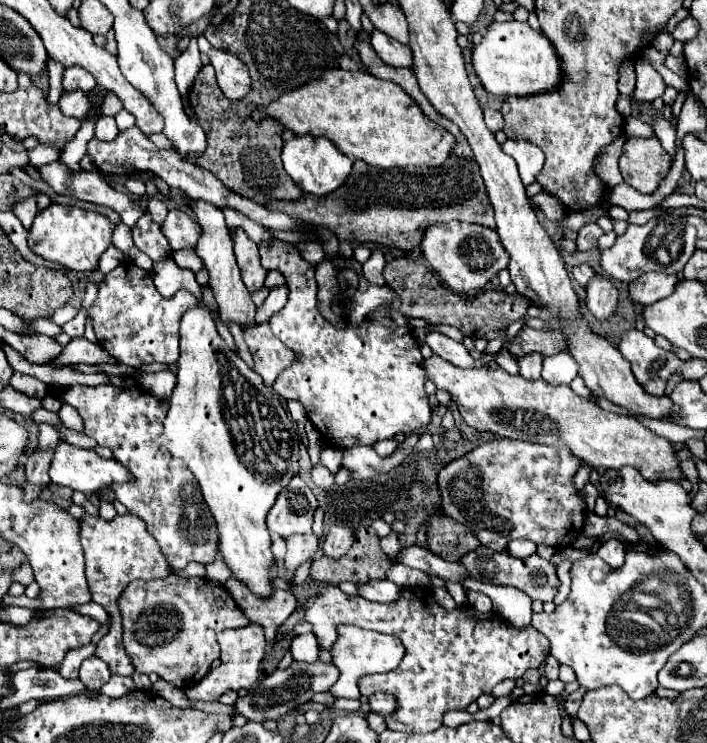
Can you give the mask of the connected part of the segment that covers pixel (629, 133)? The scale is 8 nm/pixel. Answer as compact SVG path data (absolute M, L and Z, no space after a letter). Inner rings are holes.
M627 117L626 118L626 125L624 131L627 139L632 137L653 137L656 136L653 129L650 127L649 124L643 122L642 120L634 117Z

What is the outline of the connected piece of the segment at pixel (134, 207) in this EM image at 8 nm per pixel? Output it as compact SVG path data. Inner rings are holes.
M54 161L54 163L42 165L40 173L42 173L42 179L58 195L74 195L82 201L110 207L120 215L122 223L128 227L134 227L136 219L140 219L144 215L140 201L132 201L126 193L112 189L108 183L104 183L100 179L98 171L70 173L66 169L66 165L62 165L60 161Z

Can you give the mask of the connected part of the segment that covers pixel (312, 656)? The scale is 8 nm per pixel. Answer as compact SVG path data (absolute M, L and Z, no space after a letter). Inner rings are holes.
M312 631L296 635L290 643L290 649L294 653L296 661L304 661L304 663L314 663L318 661L318 647L316 647L316 635L312 635Z

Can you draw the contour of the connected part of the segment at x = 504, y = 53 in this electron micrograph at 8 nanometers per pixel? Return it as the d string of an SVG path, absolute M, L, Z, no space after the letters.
M492 23L488 33L472 51L472 71L482 87L492 95L534 95L556 89L560 83L560 61L552 43L542 31L532 31L528 23Z

